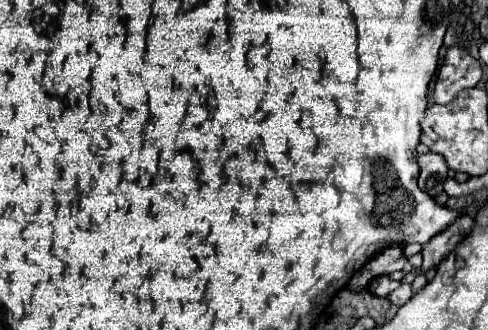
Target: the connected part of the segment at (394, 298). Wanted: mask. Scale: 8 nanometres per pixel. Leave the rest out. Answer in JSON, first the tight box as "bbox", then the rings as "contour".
{"bbox":[389,285,413,307],"contour":[[[401,285],[401,287],[397,287],[397,289],[389,295],[391,305],[395,305],[395,307],[405,305],[411,297],[413,297],[413,289],[411,289],[411,285]]]}

